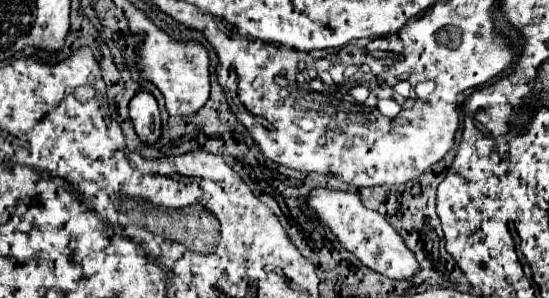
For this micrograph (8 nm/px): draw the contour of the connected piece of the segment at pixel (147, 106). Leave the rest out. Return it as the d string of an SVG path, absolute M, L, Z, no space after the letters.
M138 91L130 99L130 119L144 143L154 143L160 137L160 111L152 93Z

